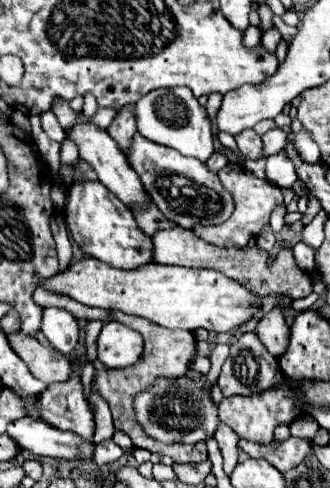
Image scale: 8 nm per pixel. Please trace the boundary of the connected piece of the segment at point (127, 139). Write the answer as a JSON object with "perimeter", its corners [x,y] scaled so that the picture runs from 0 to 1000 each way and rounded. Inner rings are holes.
{"perimeter":[[[373,217],[361,238],[348,242],[348,250],[324,262],[324,275],[342,287],[355,287],[361,307],[373,307],[385,316],[409,270],[415,270],[415,262],[409,262],[409,242],[403,242],[403,217]]]}

